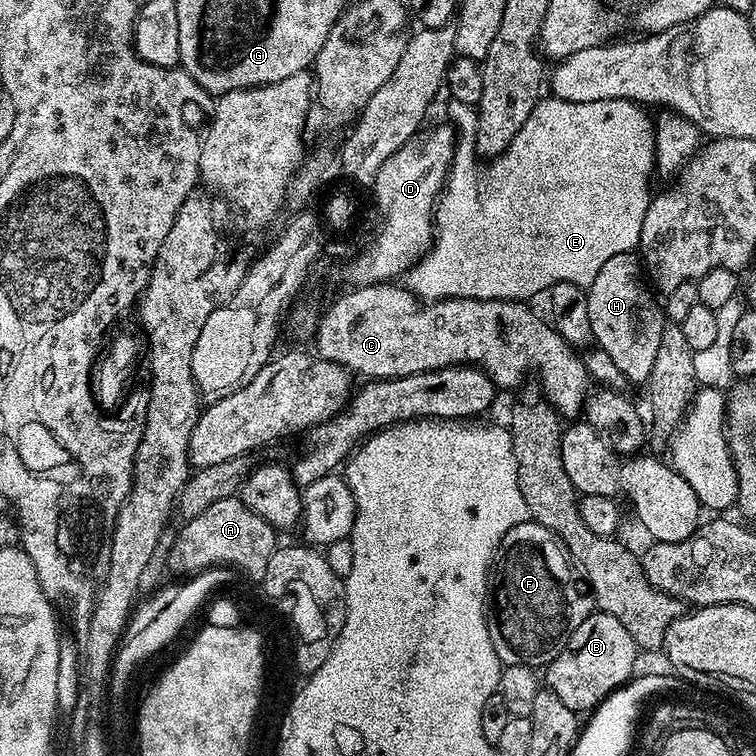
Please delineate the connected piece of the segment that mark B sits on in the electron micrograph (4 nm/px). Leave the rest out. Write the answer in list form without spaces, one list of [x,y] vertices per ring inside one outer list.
[[[596,610],[584,619],[574,634],[570,634],[564,648],[546,666],[548,673],[543,673],[542,680],[547,691],[558,694],[565,706],[570,706],[577,714],[584,714],[633,679],[637,671],[636,655],[638,649],[634,638],[630,638],[630,630],[626,630],[618,618]]]

